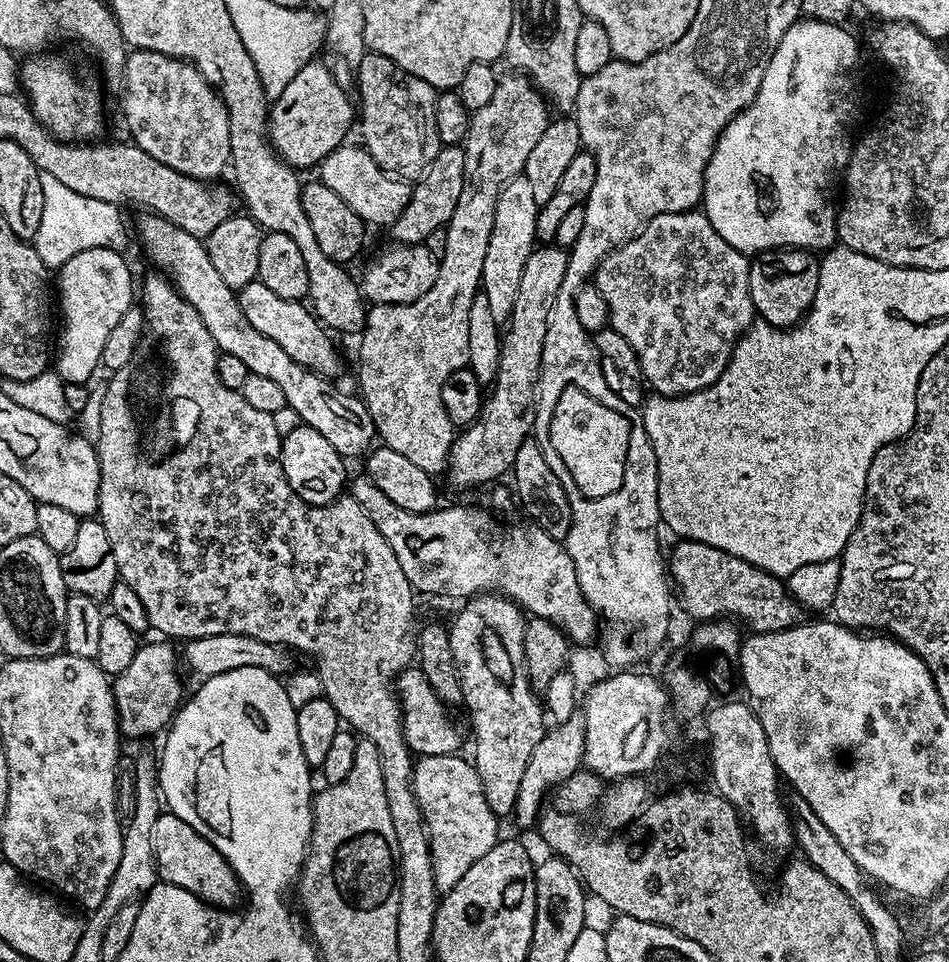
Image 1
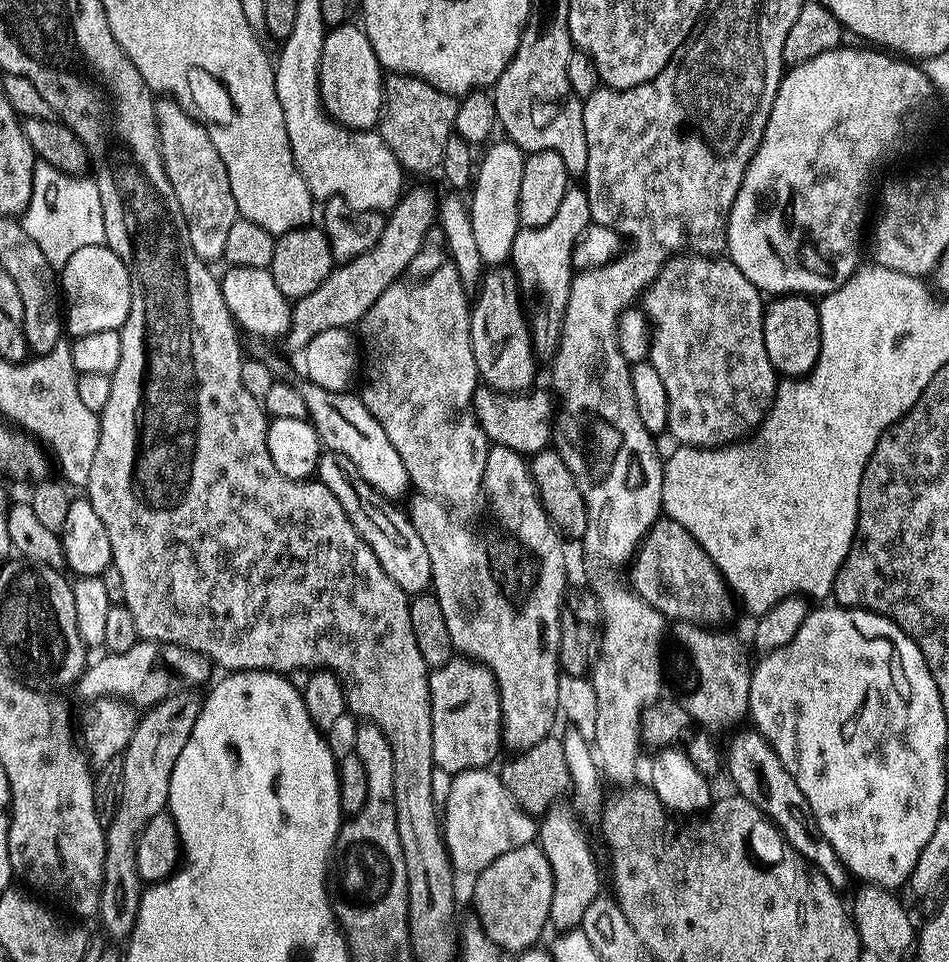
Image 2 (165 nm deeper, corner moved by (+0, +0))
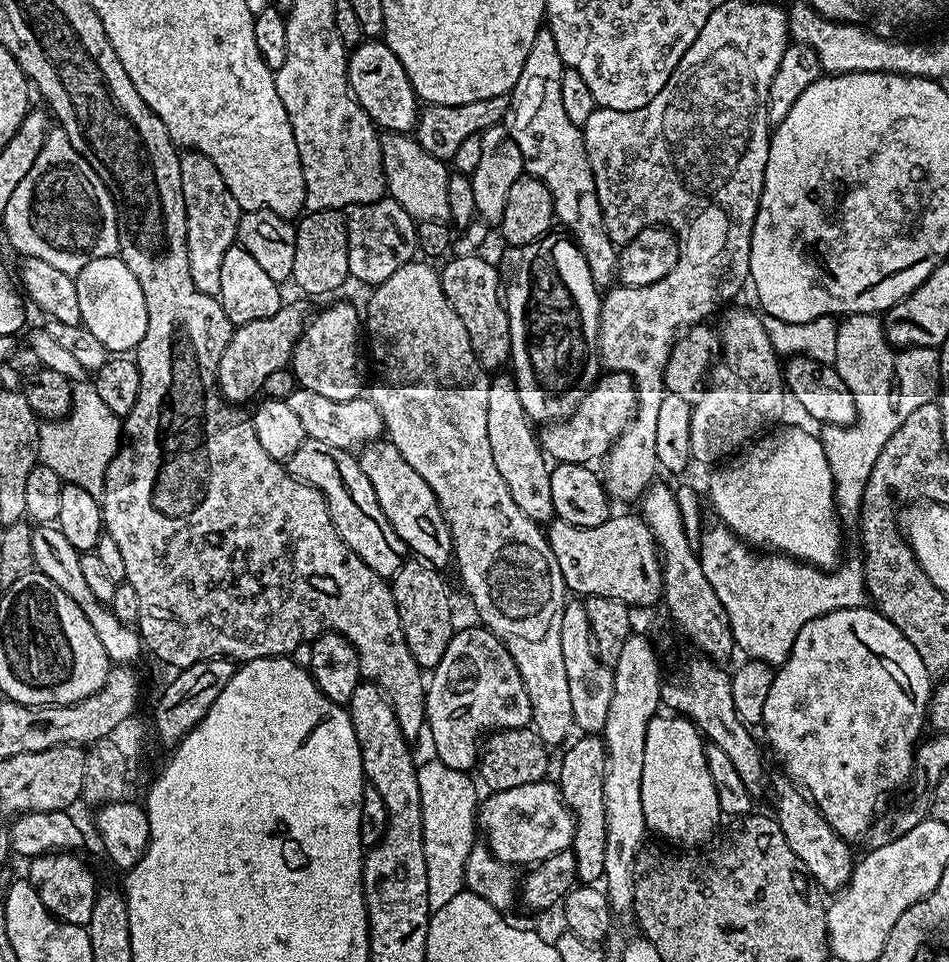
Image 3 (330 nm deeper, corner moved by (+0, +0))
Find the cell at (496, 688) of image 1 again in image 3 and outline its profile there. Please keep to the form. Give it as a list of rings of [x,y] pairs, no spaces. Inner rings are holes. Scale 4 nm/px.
[[[504,374],[493,375],[490,379],[490,399],[486,406],[486,431],[490,434],[490,454],[494,454],[494,466],[498,466],[498,474],[502,474],[506,490],[510,490],[510,498],[518,502],[520,509],[531,520],[544,526],[556,515],[554,502],[550,498],[550,460],[540,449],[537,429],[533,421],[528,419],[522,406],[522,398],[518,398],[515,379],[508,374],[500,375]]]

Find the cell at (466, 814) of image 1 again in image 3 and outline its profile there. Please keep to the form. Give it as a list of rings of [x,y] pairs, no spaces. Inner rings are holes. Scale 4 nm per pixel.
[[[547,779],[514,786],[514,790],[493,792],[483,797],[478,808],[478,828],[486,846],[503,864],[535,866],[550,854],[569,851],[576,822],[564,804],[559,787]]]

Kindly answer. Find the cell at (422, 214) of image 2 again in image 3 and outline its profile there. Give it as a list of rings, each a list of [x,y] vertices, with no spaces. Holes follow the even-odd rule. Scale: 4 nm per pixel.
[[[285,303],[278,314],[270,318],[258,318],[258,322],[239,325],[233,331],[230,342],[226,342],[226,350],[222,350],[222,358],[218,362],[216,387],[220,395],[237,406],[247,405],[247,400],[255,401],[263,393],[266,377],[274,374],[274,370],[291,365],[292,352],[300,341],[309,316],[310,312],[302,305]]]

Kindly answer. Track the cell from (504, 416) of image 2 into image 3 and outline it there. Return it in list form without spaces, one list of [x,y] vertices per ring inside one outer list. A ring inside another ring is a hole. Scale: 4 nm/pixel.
[[[605,371],[586,394],[586,398],[582,398],[574,414],[564,420],[545,423],[539,429],[540,449],[556,464],[591,465],[592,460],[603,461],[607,457],[612,443],[635,418],[636,386],[632,383],[631,376],[624,372]]]

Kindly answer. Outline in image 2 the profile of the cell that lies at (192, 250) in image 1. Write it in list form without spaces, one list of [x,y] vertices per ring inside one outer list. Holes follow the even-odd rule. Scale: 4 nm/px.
[[[311,382],[301,383],[299,390],[306,402],[308,419],[316,427],[321,445],[329,452],[346,454],[346,458],[358,466],[362,478],[374,486],[374,490],[381,492],[387,500],[399,501],[399,496],[410,488],[406,466],[402,466],[402,458],[398,458],[398,450],[394,450],[390,438],[386,438],[386,430],[382,430],[378,418],[366,410],[359,395],[351,391],[331,392]]]

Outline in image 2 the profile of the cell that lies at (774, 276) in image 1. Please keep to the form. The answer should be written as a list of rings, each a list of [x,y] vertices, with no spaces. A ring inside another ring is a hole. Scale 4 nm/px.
[[[789,294],[767,301],[764,309],[764,337],[766,354],[777,373],[784,378],[803,378],[818,362],[822,338],[820,337],[820,310],[811,296]]]

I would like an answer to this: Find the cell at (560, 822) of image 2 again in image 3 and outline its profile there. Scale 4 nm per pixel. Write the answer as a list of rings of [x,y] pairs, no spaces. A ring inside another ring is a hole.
[[[596,734],[577,735],[564,750],[564,757],[560,760],[558,787],[565,806],[570,809],[572,818],[576,822],[570,850],[574,854],[577,881],[581,885],[592,886],[597,882],[603,881],[604,867],[606,866],[607,828],[606,790],[604,789],[604,783],[606,782],[608,751],[603,739]]]

